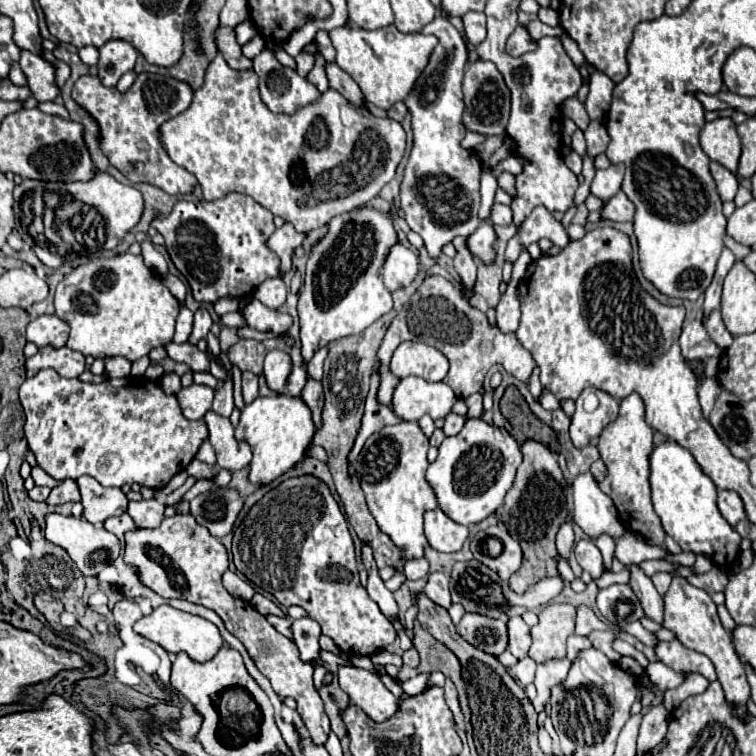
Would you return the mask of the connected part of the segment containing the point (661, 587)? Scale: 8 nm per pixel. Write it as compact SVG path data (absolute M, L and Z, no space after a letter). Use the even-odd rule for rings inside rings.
M655 573L651 579L653 579L655 589L657 589L661 595L665 595L667 589L669 589L669 583L671 583L671 575L669 575L669 573Z

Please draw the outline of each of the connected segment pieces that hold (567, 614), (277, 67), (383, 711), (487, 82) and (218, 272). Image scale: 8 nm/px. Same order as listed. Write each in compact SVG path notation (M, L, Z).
M551 603L539 613L539 623L531 627L533 645L529 657L545 663L553 657L565 657L565 641L575 633L575 607L565 603Z
M263 49L255 59L253 59L253 71L259 75L259 91L261 91L261 97L263 101L267 103L267 107L275 113L295 113L297 109L313 103L319 99L319 89L309 83L305 77L299 77L295 69L289 69L289 67L283 67L271 49Z
M339 667L339 685L349 695L351 703L361 707L375 723L391 719L399 711L399 699L367 669Z
M483 59L469 63L465 69L465 79L463 79L463 95L465 95L463 123L469 131L475 131L487 137L499 135L505 131L509 111L511 111L511 99L509 99L509 89L503 81L503 75L497 71L495 63L489 63Z
M229 193L225 199L217 201L177 201L173 211L165 219L153 221L153 227L165 237L165 247L169 251L175 267L185 275L191 285L193 297L201 303L215 303L223 297L241 299L251 295L265 279L279 275L279 257L267 247L267 239L273 235L273 213L261 207L255 199L241 193Z

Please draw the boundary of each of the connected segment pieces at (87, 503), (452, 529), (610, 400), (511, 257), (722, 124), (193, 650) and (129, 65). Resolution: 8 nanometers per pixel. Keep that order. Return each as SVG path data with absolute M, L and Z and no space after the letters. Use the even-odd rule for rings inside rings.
M81 475L77 485L81 489L81 501L85 507L83 517L95 527L103 527L109 517L123 515L127 511L129 501L121 489L103 487L89 475Z
M441 509L425 513L425 537L441 553L455 553L463 547L469 529L451 521Z
M587 387L575 401L577 411L571 419L571 439L575 443L575 447L585 447L591 439L599 437L599 433L617 417L619 411L619 403L615 401L615 397L611 397L609 393L595 389L595 387ZM587 393L595 393L599 399L599 407L595 411L585 411L583 409L583 401L587 397Z
M535 207L519 227L519 233L509 241L505 259L513 263L525 245L531 245L543 237L551 239L559 247L565 247L569 243L569 235L565 227L551 215L551 211L547 211L545 207Z
M729 117L705 123L701 131L701 147L709 155L711 161L717 161L729 171L737 173L737 163L741 155L741 139L735 131L735 123Z
M161 605L157 609L153 609L151 615L145 615L141 617L137 623L135 623L135 631L155 643L159 643L163 649L171 651L171 653L179 653L179 651L185 651L189 653L191 659L203 663L203 661L209 661L215 657L215 653L221 649L223 645L223 637L219 633L219 629L203 619L203 617L197 617L197 615L191 615L187 611L179 611L171 605Z
M115 39L107 41L99 51L99 79L105 87L115 87L121 75L135 67L137 49L123 39Z

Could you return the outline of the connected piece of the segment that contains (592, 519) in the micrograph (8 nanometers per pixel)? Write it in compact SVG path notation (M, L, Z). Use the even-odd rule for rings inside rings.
M591 473L577 475L571 489L573 523L579 525L591 539L597 539L603 533L617 539L625 533L625 525L613 507L613 501L599 489L599 483Z

